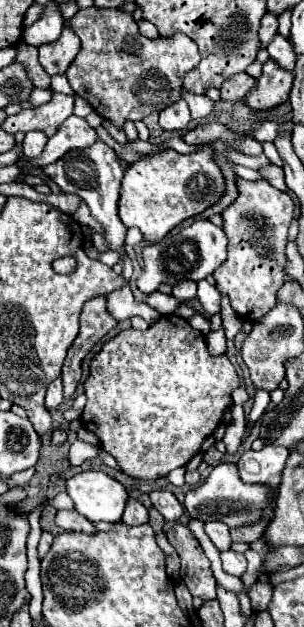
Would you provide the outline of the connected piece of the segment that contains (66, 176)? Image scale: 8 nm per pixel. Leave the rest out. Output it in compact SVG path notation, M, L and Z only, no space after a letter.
M97 140L87 150L71 150L69 154L65 154L65 158L41 168L41 172L47 178L51 178L65 194L77 194L79 198L85 200L91 214L99 222L103 222L103 226L105 226L103 236L109 242L109 246L121 254L123 244L125 244L125 230L127 230L117 214L117 200L119 200L119 186L121 186L121 178L123 178L123 168L119 166L119 162L115 158L113 148L107 146L105 142Z

